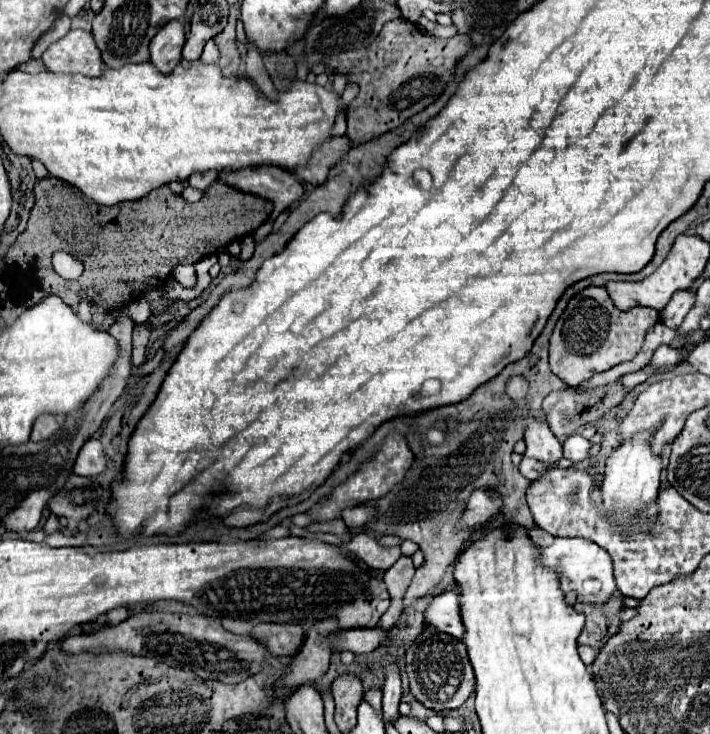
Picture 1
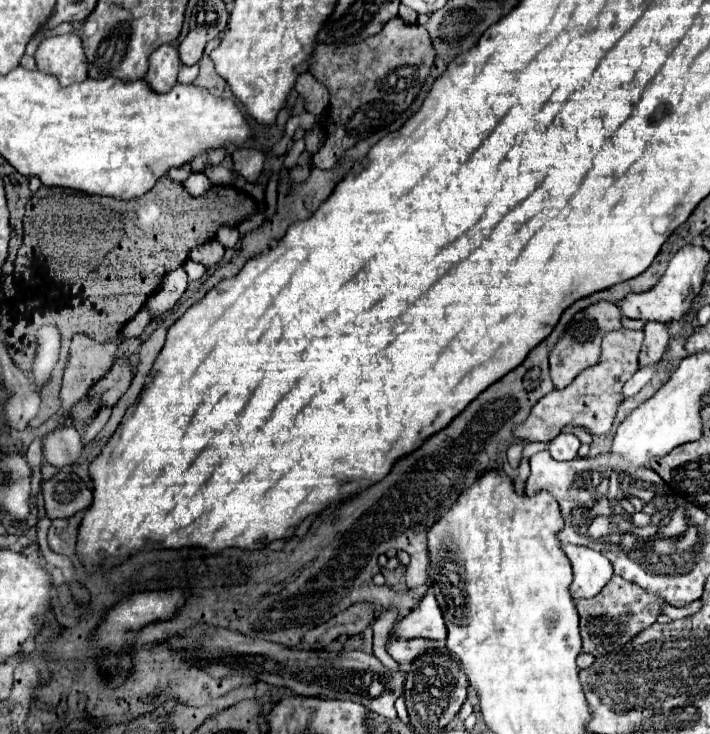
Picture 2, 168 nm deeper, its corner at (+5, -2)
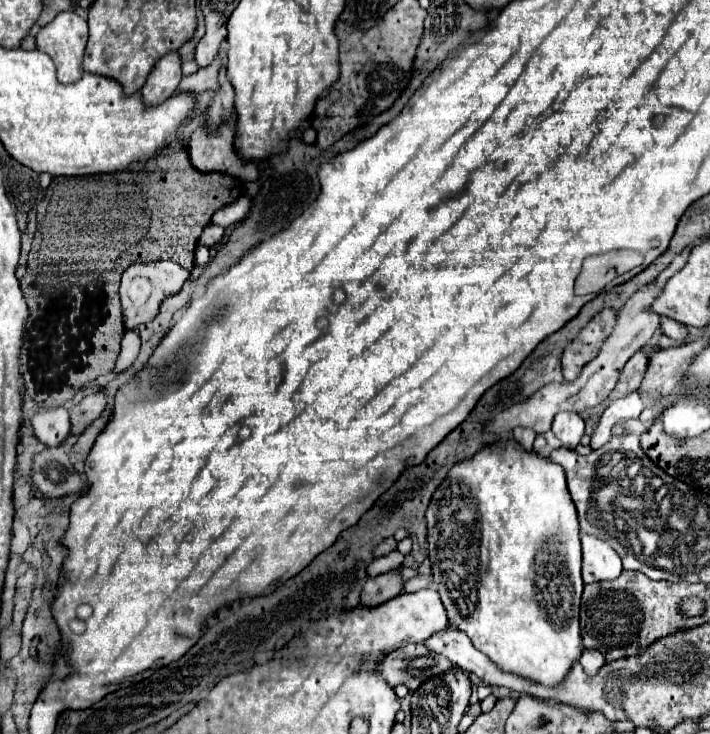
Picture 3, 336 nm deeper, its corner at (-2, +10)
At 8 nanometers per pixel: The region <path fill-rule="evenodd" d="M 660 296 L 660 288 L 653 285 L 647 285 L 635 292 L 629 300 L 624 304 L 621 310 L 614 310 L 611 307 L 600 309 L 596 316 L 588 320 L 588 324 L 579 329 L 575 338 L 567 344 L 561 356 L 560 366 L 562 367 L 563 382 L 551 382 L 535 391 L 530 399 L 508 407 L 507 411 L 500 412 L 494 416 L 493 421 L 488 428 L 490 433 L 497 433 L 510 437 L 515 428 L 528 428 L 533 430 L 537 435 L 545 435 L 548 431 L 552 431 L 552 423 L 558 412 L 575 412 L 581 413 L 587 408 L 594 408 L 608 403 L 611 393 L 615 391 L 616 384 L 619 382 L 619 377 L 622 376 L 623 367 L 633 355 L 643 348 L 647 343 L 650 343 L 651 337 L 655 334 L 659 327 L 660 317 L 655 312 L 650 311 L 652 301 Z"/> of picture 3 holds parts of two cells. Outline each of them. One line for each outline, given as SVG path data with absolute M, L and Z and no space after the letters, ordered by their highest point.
M647 285L635 292L616 314L611 334L603 342L597 356L583 365L580 374L571 381L551 382L535 391L530 399L508 407L507 411L494 416L488 428L490 433L510 437L515 428L528 428L537 435L552 431L552 423L558 412L581 413L587 408L594 408L608 403L611 393L615 391L623 367L633 355L650 343L651 337L659 327L660 317L650 311L652 301L660 296L660 288Z
M611 307L600 309L600 312L588 320L588 324L579 329L575 338L567 344L560 361L564 381L574 380L580 374L583 365L597 356L603 342L611 334L617 313L618 311Z

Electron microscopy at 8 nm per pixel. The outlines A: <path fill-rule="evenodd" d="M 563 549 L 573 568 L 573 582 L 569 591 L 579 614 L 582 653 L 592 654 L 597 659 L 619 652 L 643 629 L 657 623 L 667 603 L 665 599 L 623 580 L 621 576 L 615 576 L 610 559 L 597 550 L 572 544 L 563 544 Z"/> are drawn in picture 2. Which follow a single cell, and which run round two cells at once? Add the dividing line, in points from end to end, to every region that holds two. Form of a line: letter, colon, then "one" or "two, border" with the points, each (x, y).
A: two, border (613, 574), (595, 595), (575, 601)

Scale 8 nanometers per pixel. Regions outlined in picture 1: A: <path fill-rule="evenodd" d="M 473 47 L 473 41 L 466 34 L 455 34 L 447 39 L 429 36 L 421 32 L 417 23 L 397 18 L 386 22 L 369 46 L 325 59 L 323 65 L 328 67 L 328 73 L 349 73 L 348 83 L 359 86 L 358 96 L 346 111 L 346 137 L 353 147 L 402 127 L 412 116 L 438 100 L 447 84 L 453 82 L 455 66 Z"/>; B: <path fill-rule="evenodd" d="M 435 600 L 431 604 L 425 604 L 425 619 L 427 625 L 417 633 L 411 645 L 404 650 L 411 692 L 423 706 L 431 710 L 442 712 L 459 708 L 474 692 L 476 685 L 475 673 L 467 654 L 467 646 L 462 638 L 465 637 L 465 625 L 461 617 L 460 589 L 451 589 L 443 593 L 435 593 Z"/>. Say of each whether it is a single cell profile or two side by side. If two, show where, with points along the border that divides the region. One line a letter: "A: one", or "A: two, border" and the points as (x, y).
A: one
B: two, border (427, 624), (431, 624), (436, 629), (461, 639)

